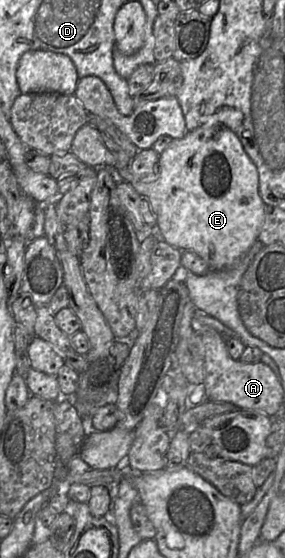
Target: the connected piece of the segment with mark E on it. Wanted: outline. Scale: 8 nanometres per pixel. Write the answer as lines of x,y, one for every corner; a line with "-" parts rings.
86,123
76,133
72,153
91,167
115,167
124,182
129,183
142,198
146,198
156,217
156,228
163,241
179,249
190,250
200,256
211,271
221,271
233,266
258,240
264,220
265,203
259,194
257,169
245,152
237,135
223,124
202,125
186,132
184,137
173,139
169,146
159,154
155,179
142,182
134,179
128,167
118,167
116,158
105,147
100,132

